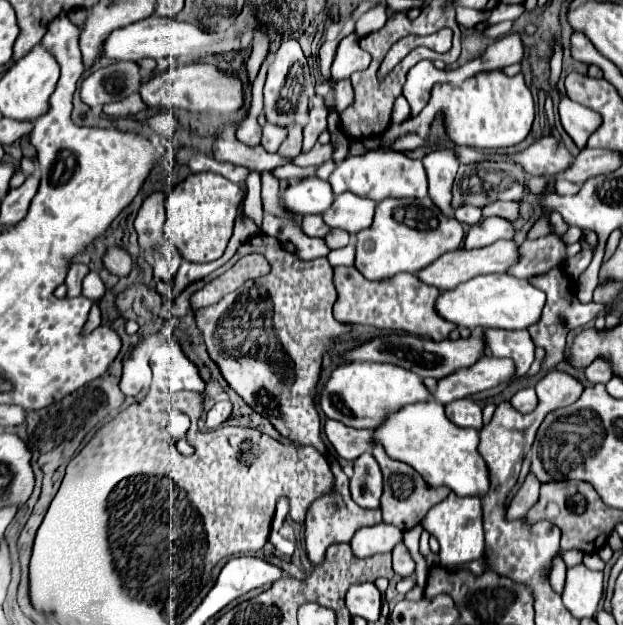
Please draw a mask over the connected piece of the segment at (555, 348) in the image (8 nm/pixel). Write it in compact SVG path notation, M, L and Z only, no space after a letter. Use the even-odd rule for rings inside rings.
M556 267L556 269L548 271L546 275L538 275L538 277L530 279L530 283L532 283L534 287L542 289L542 291L548 295L548 301L546 301L546 305L544 305L544 311L542 311L540 321L530 327L530 335L532 335L534 343L536 343L536 347L544 347L544 349L546 349L546 359L544 359L542 371L548 371L548 369L556 367L556 365L562 361L568 331L588 325L592 319L596 319L596 315L604 310L606 306L598 303L580 305L578 299L576 299L576 297L572 295L572 291L570 291L572 281L568 279L568 275L564 273L562 267ZM564 321L566 321L566 325L564 325Z

